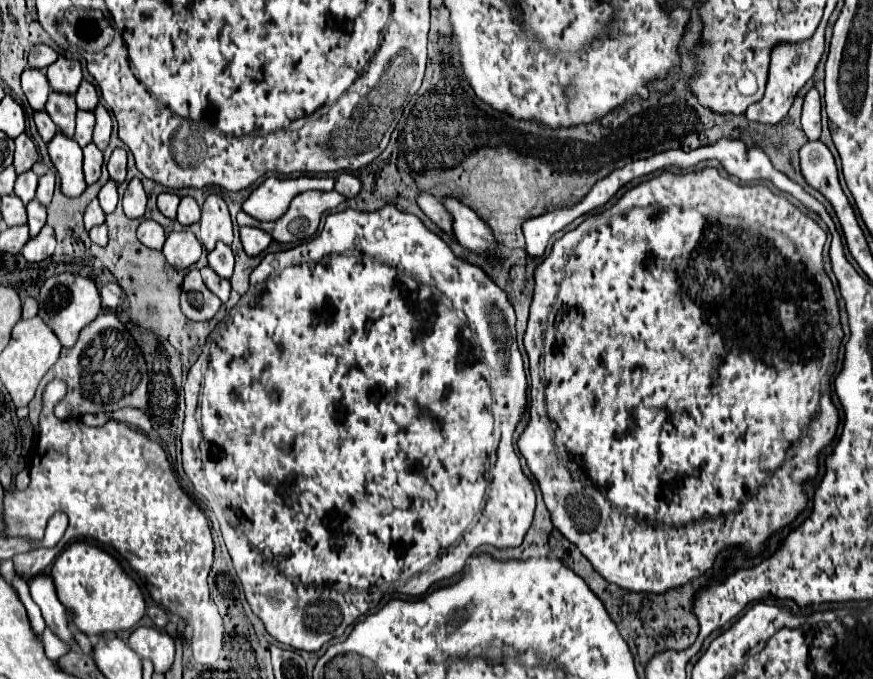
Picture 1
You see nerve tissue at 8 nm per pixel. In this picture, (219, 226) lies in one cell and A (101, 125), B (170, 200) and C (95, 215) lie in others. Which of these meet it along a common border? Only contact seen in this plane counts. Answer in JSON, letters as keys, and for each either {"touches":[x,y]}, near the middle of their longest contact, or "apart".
{"A":"apart","B":"apart","C":"apart"}

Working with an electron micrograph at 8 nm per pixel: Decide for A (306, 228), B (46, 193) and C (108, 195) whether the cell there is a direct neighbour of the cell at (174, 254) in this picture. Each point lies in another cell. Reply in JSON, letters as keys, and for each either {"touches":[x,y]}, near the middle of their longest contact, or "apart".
{"A":"apart","B":"apart","C":"apart"}

